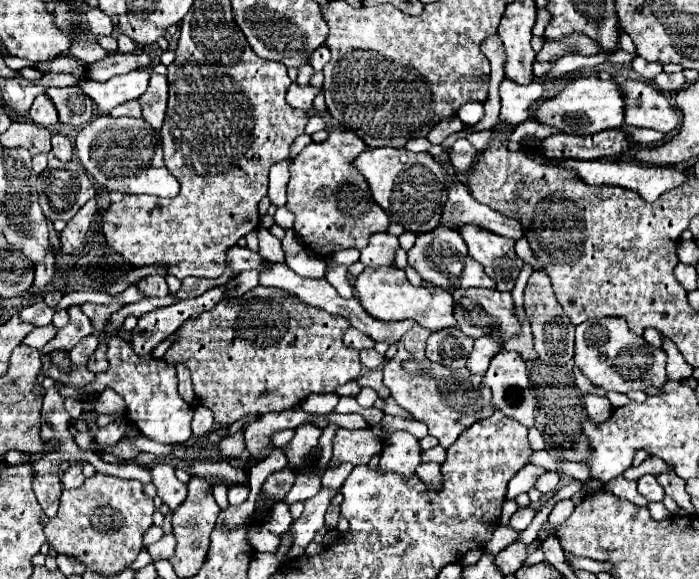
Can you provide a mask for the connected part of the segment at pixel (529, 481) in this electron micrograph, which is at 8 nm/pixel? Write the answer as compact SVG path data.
M526 464L510 482L508 482L508 492L506 492L506 500L512 500L512 498L516 498L518 494L522 494L522 492L528 492L534 484L536 484L536 480L538 480L538 476L542 474L544 470L542 468L538 468L538 466L532 466L532 464Z

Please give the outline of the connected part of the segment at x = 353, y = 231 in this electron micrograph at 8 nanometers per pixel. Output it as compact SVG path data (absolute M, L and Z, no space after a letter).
M330 132L328 140L322 144L308 144L292 162L290 166L290 182L288 182L288 202L286 208L296 216L294 220L294 232L302 238L302 242L318 256L330 256L344 248L356 248L362 250L368 244L370 234L384 232L390 224L390 218L386 212L380 212L376 208L376 202L372 200L372 194L368 190L366 180L350 166L350 162L364 150L364 142L354 136L354 132Z

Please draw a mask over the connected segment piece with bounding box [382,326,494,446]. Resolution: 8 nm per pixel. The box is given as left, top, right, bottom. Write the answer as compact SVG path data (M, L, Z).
M414 326L400 338L396 356L382 368L384 384L390 388L390 396L404 410L408 410L416 420L428 426L430 434L438 438L440 446L452 446L468 426L472 426L476 420L492 416L494 408L488 388L480 382L482 376L472 376L466 368L452 372L440 364L430 362L424 356L426 338L430 334L432 332L422 326Z

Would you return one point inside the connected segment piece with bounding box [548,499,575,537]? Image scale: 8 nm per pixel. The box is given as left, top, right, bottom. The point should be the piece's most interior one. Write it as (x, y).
(564, 508)

